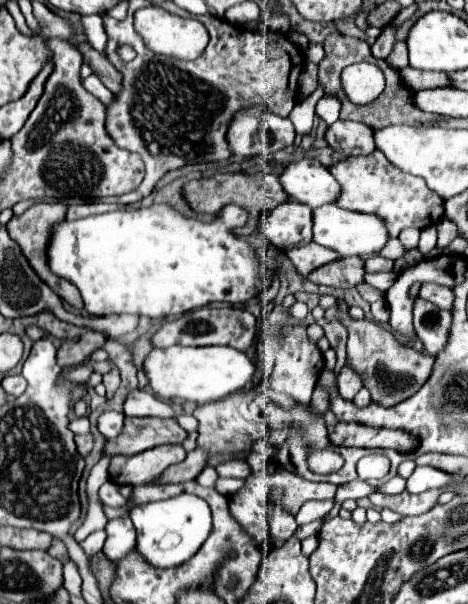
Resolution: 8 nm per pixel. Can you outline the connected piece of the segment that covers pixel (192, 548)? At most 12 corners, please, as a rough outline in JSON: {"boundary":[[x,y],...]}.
{"boundary":[[195,495],[131,509],[155,569],[191,559],[213,529]]}

